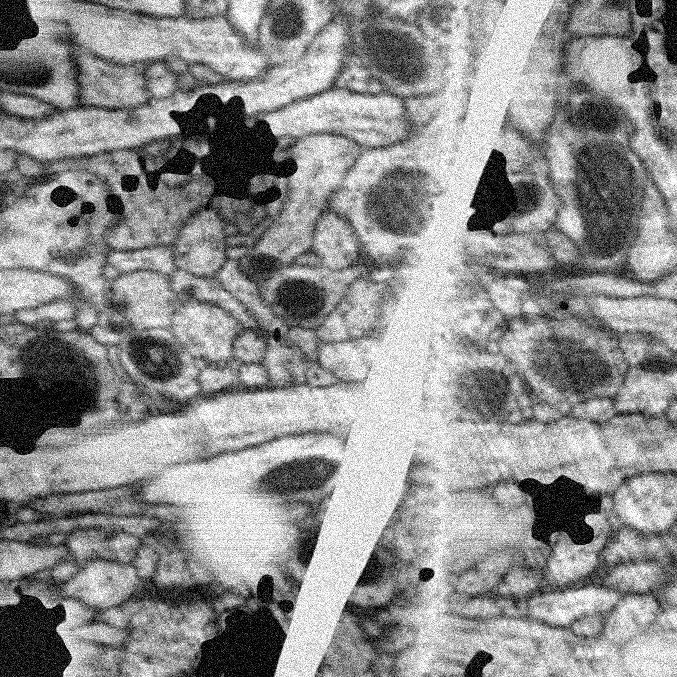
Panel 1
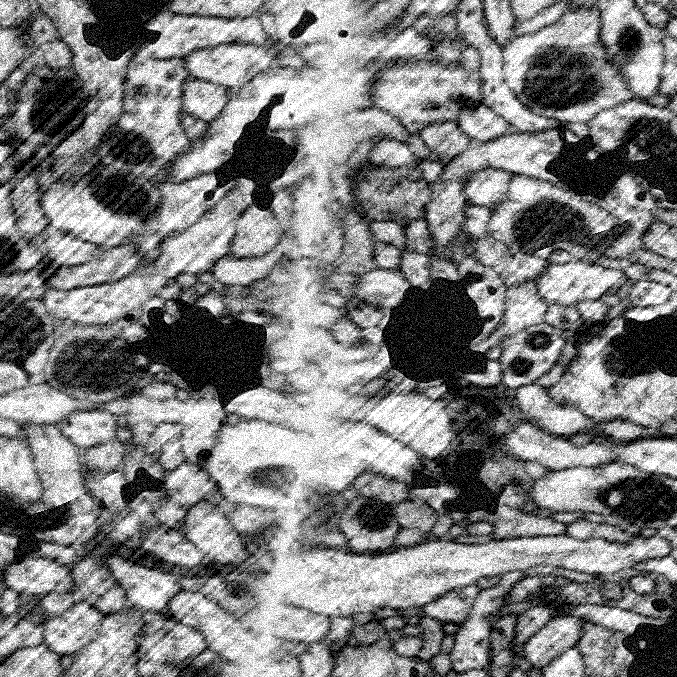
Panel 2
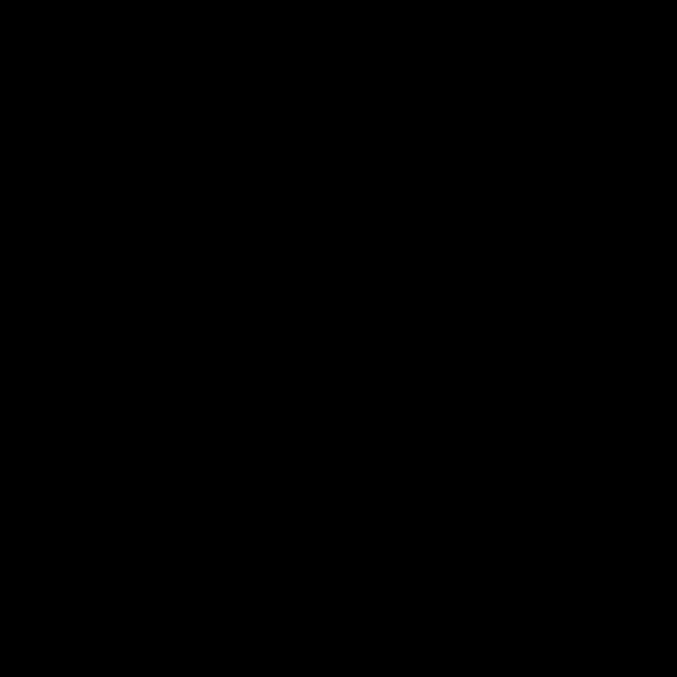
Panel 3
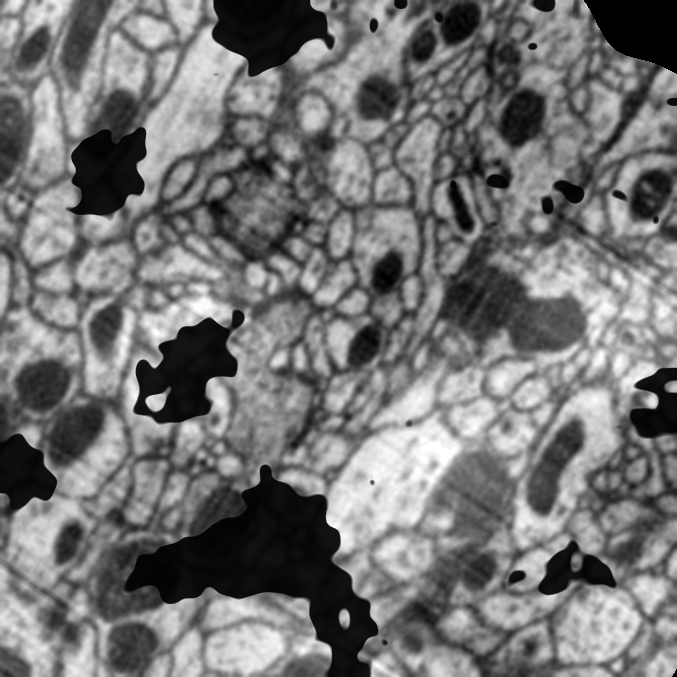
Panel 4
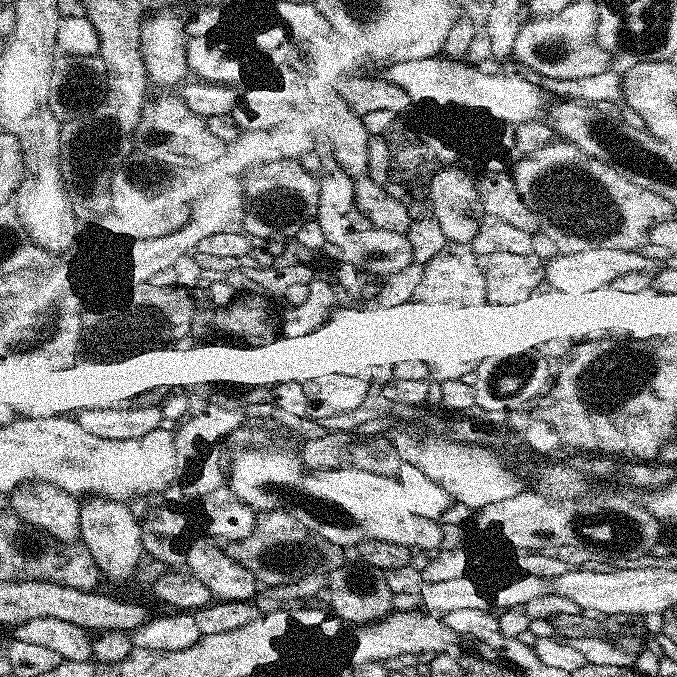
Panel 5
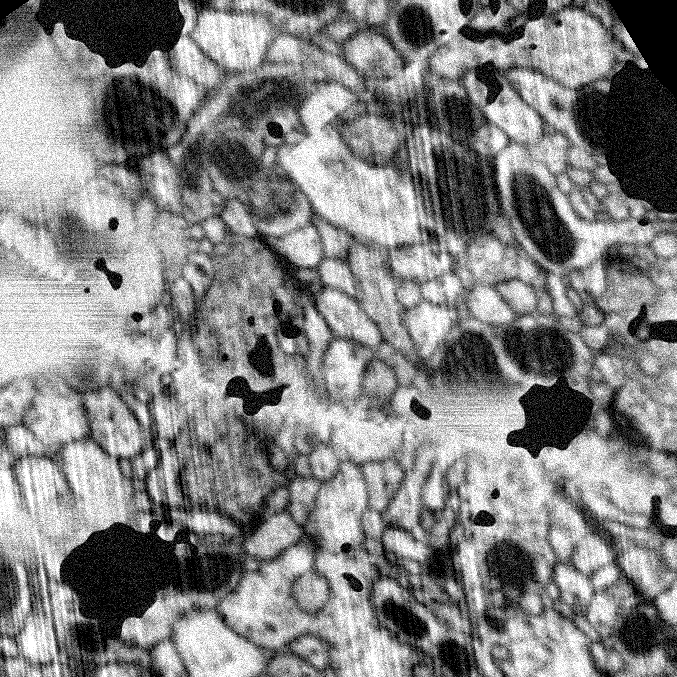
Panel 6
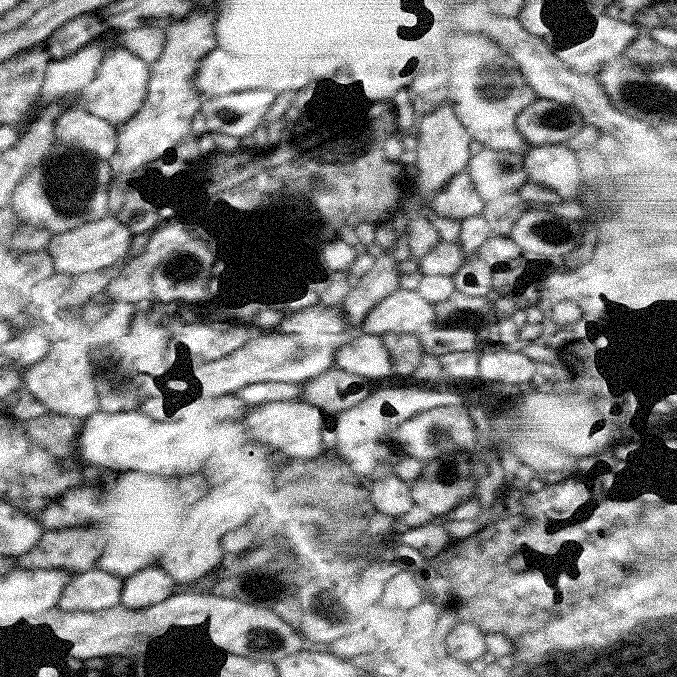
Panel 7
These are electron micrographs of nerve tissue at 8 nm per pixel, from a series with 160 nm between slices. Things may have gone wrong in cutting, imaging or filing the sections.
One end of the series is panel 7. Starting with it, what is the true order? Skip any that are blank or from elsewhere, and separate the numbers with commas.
7, 6, 4, 2, 5, 1

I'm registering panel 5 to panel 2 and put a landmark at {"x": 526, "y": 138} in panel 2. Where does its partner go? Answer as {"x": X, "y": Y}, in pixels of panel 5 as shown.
{"x": 542, "y": 97}

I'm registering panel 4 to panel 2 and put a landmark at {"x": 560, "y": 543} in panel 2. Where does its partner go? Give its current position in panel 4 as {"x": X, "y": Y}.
{"x": 638, "y": 294}

